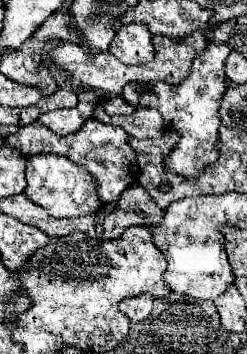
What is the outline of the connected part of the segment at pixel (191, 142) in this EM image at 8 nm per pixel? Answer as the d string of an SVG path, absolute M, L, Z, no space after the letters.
M207 42L205 50L195 56L191 74L181 84L177 84L177 86L171 86L165 82L151 84L155 88L155 92L151 92L151 96L139 96L139 92L135 92L135 88L139 88L137 82L131 82L123 88L125 100L131 100L131 104L139 104L139 106L157 108L163 114L167 128L175 126L181 140L173 148L173 152L165 158L165 168L169 168L169 170L185 176L185 178L201 174L207 164L213 164L219 158L219 150L217 150L219 100L227 88L225 60L229 54L231 54L231 46L227 42L223 42L223 44Z

